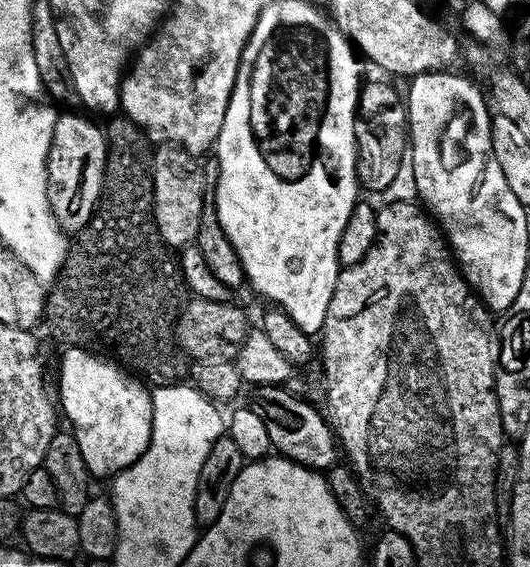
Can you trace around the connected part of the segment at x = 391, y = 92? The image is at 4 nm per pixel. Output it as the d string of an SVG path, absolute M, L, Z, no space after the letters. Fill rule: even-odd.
M365 80L361 84L356 118L356 180L367 192L369 189L376 195L390 187L410 149L406 101L391 85L393 82L388 81Z

